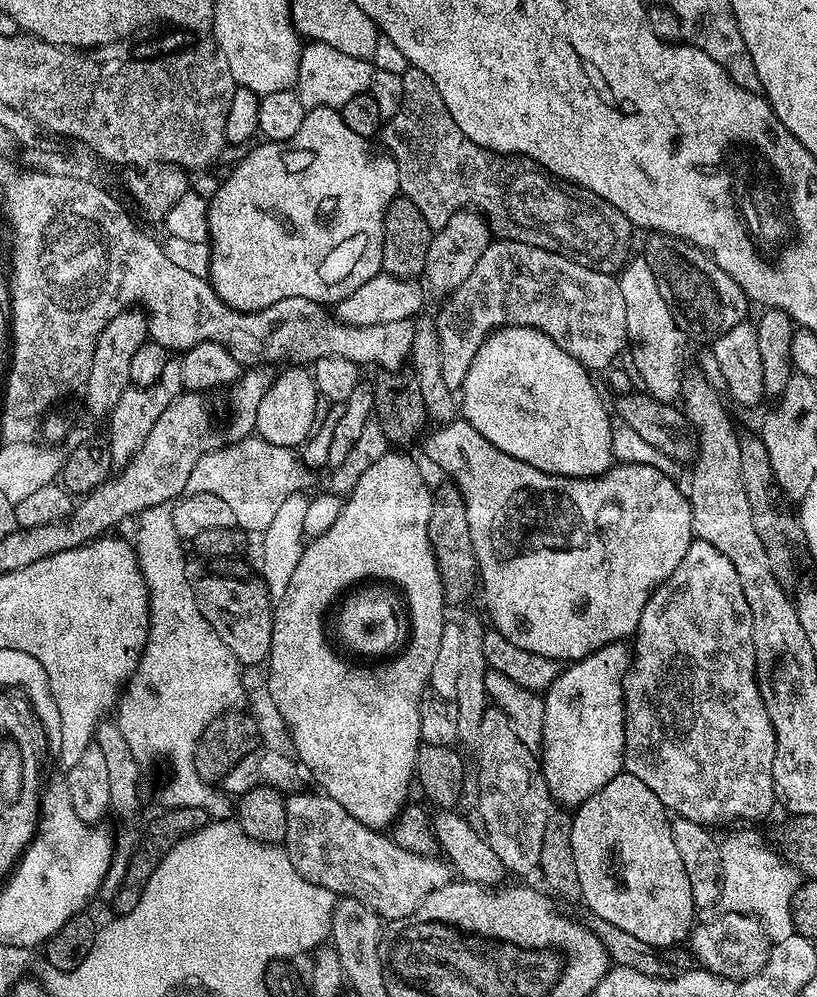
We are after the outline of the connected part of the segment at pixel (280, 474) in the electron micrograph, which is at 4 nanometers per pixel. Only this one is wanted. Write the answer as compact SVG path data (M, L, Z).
M255 434L244 435L246 436L241 440L236 440L225 448L216 446L205 452L203 459L197 462L196 468L203 468L203 473L212 477L211 495L216 500L230 502L235 527L243 528L249 534L255 534L255 532L260 534L270 526L274 514L288 498L296 493L303 493L306 490L304 488L311 486L313 473L293 449L286 446L274 446L274 442L266 442L261 436Z

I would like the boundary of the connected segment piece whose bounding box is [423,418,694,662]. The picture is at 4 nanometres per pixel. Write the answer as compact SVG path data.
M455 418L448 424L439 425L435 430L436 432L429 431L427 433L426 439L423 441L424 452L428 455L428 460L432 464L437 464L442 471L445 472L445 477L450 478L451 483L454 483L458 486L460 491L460 497L464 500L464 505L466 506L466 522L470 522L470 538L472 539L472 555L474 557L474 564L477 564L480 567L480 580L484 583L484 604L488 607L488 612L492 615L491 622L494 625L494 628L503 634L514 646L522 646L522 650L530 650L534 654L542 654L546 658L551 660L559 660L561 662L579 662L586 660L592 657L595 657L597 654L603 653L600 652L603 650L607 644L612 644L615 640L624 640L635 633L638 622L642 618L642 610L646 606L646 602L651 598L652 593L656 591L656 588L659 584L665 584L670 578L670 574L674 574L674 570L678 570L678 562L682 562L682 558L686 558L686 550L690 550L694 535L692 533L692 505L685 493L680 492L680 488L675 479L672 479L669 476L664 476L663 473L659 472L658 469L655 469L654 466L650 465L640 465L640 472L636 472L636 476L644 476L644 496L640 496L640 504L636 504L636 512L620 512L620 508L616 508L616 504L593 504L593 499L589 496L591 490L590 482L588 478L569 478L566 476L551 476L548 472L543 472L538 470L534 466L530 466L526 462L522 462L518 458L514 458L510 454L506 454L502 450L498 450L498 446L494 446L490 442L486 442L486 438L482 438L482 434L478 434L478 430L474 430L474 426L470 426L470 422L463 418Z

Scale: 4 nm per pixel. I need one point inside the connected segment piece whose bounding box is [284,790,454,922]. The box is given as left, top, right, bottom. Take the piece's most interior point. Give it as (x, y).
(327, 846)

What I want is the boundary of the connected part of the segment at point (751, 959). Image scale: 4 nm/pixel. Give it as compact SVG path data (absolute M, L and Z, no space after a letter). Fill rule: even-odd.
M731 910L721 911L721 916L716 916L713 920L708 920L705 924L697 923L690 933L690 945L692 944L692 952L696 955L695 962L701 969L707 969L714 975L725 980L740 981L750 978L753 974L761 970L763 964L767 960L770 941L764 935L755 916L749 916L742 912L734 912Z

